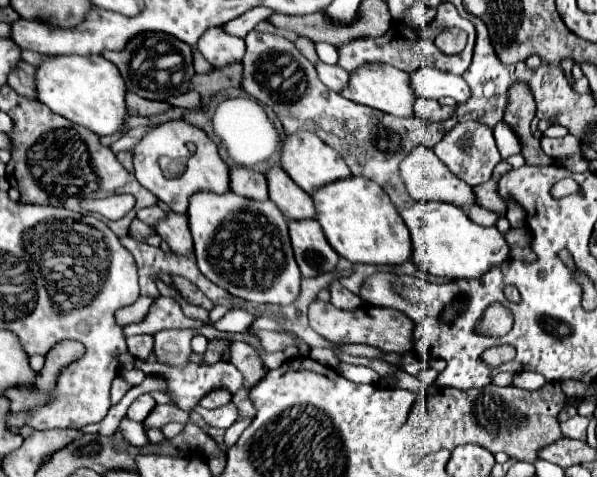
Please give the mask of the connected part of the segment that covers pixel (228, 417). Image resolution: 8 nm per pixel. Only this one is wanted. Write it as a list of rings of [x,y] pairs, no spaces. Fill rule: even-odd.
[[[232,402],[222,406],[222,408],[216,408],[216,410],[206,410],[206,408],[198,405],[193,411],[198,412],[206,420],[206,424],[212,428],[224,428],[226,430],[232,422],[236,422],[236,406]]]

